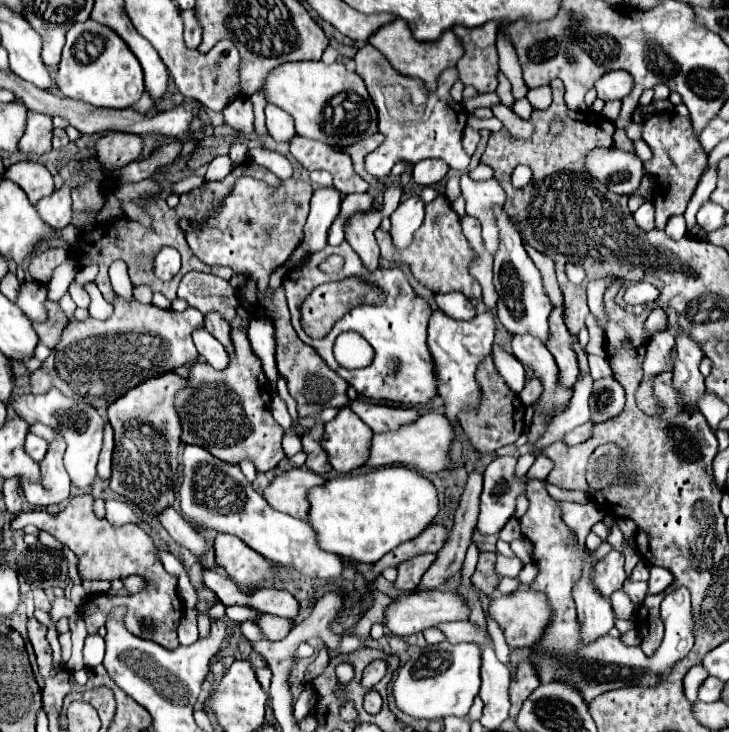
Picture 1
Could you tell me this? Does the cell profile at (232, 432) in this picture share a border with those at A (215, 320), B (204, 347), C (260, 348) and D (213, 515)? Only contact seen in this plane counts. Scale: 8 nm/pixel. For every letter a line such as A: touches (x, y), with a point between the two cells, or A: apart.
A: touches (231, 341)
B: touches (213, 366)
C: touches (257, 358)
D: touches (211, 453)

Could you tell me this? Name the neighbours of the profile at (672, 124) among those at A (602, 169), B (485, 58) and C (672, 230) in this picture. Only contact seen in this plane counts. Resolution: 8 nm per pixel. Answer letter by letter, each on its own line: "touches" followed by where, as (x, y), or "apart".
A: touches (643, 168)
B: apart
C: touches (670, 217)

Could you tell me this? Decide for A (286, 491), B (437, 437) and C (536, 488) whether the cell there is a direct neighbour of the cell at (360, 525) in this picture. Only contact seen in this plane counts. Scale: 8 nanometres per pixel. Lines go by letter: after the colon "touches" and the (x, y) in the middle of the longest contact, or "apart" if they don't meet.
A: touches (306, 497)
B: touches (402, 466)
C: apart

